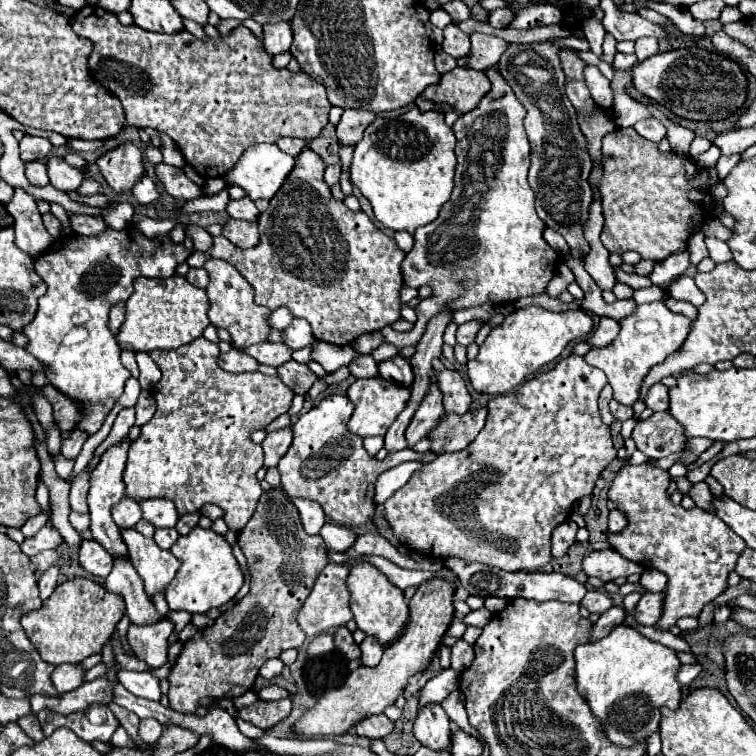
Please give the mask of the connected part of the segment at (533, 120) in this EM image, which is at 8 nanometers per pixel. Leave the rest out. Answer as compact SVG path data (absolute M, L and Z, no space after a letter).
M510 44L498 62L498 70L518 100L526 106L526 134L532 146L532 166L528 182L536 192L536 212L540 220L564 236L572 252L590 252L582 236L582 208L592 202L588 174L592 170L586 154L586 140L576 120L576 110L566 98L564 72L558 60L560 48L554 44Z

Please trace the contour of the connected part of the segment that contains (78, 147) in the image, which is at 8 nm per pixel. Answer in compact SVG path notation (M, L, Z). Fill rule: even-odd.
M67 139L67 143L74 150L79 152L91 152L100 148L103 145L103 142L100 140L95 141L85 141L80 139Z

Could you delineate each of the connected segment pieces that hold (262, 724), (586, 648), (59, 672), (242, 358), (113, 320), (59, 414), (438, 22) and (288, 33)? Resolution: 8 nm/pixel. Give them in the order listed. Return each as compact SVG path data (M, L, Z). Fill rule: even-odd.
M284 698L284 700L278 700L278 702L256 700L254 704L250 704L246 708L240 708L238 716L242 720L248 720L250 724L262 728L262 730L268 730L290 714L290 706L292 706L290 698Z
M620 624L610 636L576 648L576 686L588 700L594 716L602 720L606 736L614 744L632 746L658 730L662 706L670 710L680 706L682 686L676 680L680 666L676 650Z
M60 664L54 674L52 674L52 682L56 686L56 690L60 694L76 690L78 686L84 684L84 674L86 670L80 664Z
M230 350L226 354L220 354L218 356L218 364L222 370L226 372L232 372L232 374L238 374L238 372L256 372L258 370L258 362L252 360L252 356L248 356L246 352L240 352L240 350Z
M120 302L120 304L116 304L116 306L110 310L110 322L108 322L108 326L110 326L110 330L112 330L114 336L118 334L122 322L124 322L124 304Z
M46 386L40 390L50 400L58 426L62 430L74 430L74 424L78 424L78 404L74 404L74 400L70 400L70 396L62 396L62 392L56 392L54 386Z
M434 10L434 12L430 14L430 22L432 22L434 26L438 26L438 28L446 28L446 26L452 22L452 18L450 18L450 14L448 14L446 10Z
M278 22L264 26L264 50L272 56L288 52L292 44L292 28L290 22Z

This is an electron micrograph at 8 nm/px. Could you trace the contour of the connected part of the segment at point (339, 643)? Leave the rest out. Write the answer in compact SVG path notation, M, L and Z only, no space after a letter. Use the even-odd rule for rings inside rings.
M338 628L336 632L334 632L334 644L336 644L336 648L348 658L348 660L356 660L356 658L360 658L360 646L354 642L354 638L352 638L352 634L348 632L348 628Z

